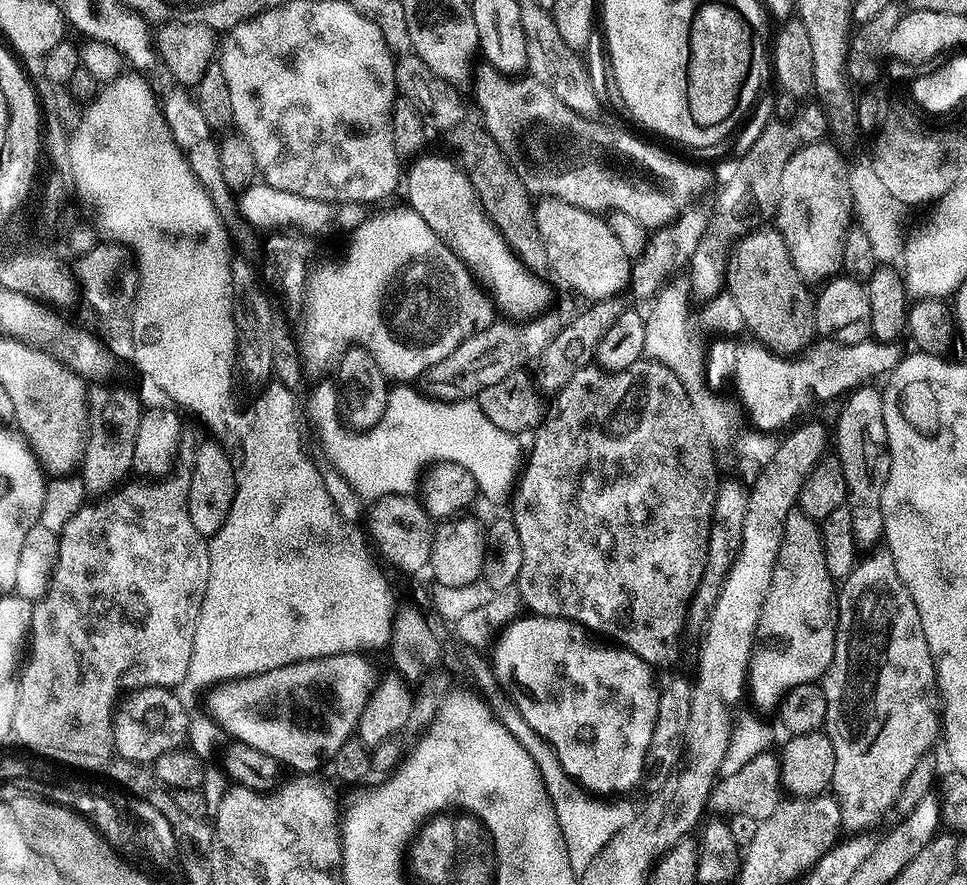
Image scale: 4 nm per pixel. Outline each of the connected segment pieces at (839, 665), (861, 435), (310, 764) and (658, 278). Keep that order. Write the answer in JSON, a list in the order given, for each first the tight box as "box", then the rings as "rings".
[{"box":[822,546,942,830],"rings":[[[876,546],[867,553],[868,556],[857,563],[855,570],[839,585],[836,597],[836,641],[834,642],[834,658],[830,666],[824,671],[822,687],[826,694],[826,718],[823,731],[828,733],[830,742],[834,742],[834,778],[830,789],[831,795],[836,797],[842,810],[844,828],[848,830],[868,830],[871,824],[880,820],[880,812],[884,812],[895,805],[898,794],[910,778],[910,770],[918,766],[918,762],[925,759],[935,740],[942,736],[942,697],[940,687],[936,685],[936,662],[932,659],[932,651],[928,649],[926,634],[922,630],[922,618],[918,618],[918,606],[914,606],[914,598],[910,590],[898,578],[898,570],[894,566],[894,558],[886,546]]]},{"box":[834,386,890,549],"rings":[[[861,386],[852,389],[843,397],[844,405],[836,416],[834,424],[834,452],[842,474],[848,483],[850,518],[854,521],[854,536],[859,547],[871,549],[881,543],[884,535],[882,514],[882,490],[890,474],[890,454],[886,443],[886,422],[884,421],[884,393],[876,386]]]},{"box":[213,652,372,774],"rings":[[[339,652],[337,656],[301,660],[299,664],[288,664],[278,671],[231,683],[221,687],[221,692],[213,698],[213,719],[223,731],[225,728],[233,736],[233,741],[262,750],[262,754],[274,758],[285,769],[293,768],[296,774],[316,774],[312,772],[323,769],[357,735],[364,707],[370,699],[368,675],[372,668],[368,659],[367,655],[359,652]]]},{"box":[628,205,710,303],"rings":[[[691,205],[676,217],[671,224],[657,229],[650,237],[643,254],[633,261],[628,294],[636,302],[651,303],[661,288],[674,276],[679,275],[692,261],[698,243],[702,240],[710,220],[709,209]]]}]

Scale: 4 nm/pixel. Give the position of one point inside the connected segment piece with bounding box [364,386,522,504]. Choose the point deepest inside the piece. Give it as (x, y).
(457, 432)

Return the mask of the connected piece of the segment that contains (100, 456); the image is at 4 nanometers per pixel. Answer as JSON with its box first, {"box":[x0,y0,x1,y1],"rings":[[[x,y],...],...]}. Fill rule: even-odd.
{"box":[82,382,142,494],"rings":[[[96,382],[88,388],[88,444],[84,448],[82,477],[92,494],[107,494],[129,479],[142,411],[139,398],[130,389],[108,383],[112,382]]]}

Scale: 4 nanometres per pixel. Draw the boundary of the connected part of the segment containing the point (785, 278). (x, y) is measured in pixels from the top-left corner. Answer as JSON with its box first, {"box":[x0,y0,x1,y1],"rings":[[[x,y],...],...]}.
{"box":[726,227,816,354],"rings":[[[775,227],[760,228],[757,232],[746,231],[731,245],[728,253],[728,267],[726,269],[726,292],[733,296],[735,305],[743,320],[743,327],[752,331],[757,341],[765,348],[772,349],[777,354],[800,354],[813,343],[816,336],[814,322],[813,293],[808,293],[809,285],[794,270],[794,262],[790,258],[790,250],[782,238],[782,234]]]}

